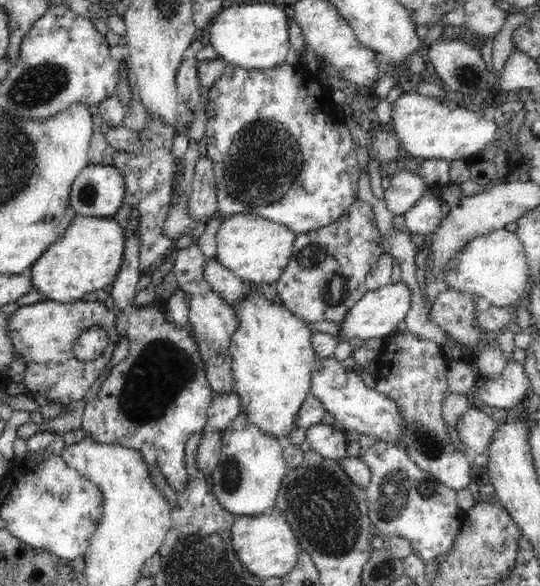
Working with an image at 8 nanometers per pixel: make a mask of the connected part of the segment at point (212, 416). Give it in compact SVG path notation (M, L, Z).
M236 391L228 392L228 394L216 394L207 410L206 427L223 433L241 411L242 402Z

